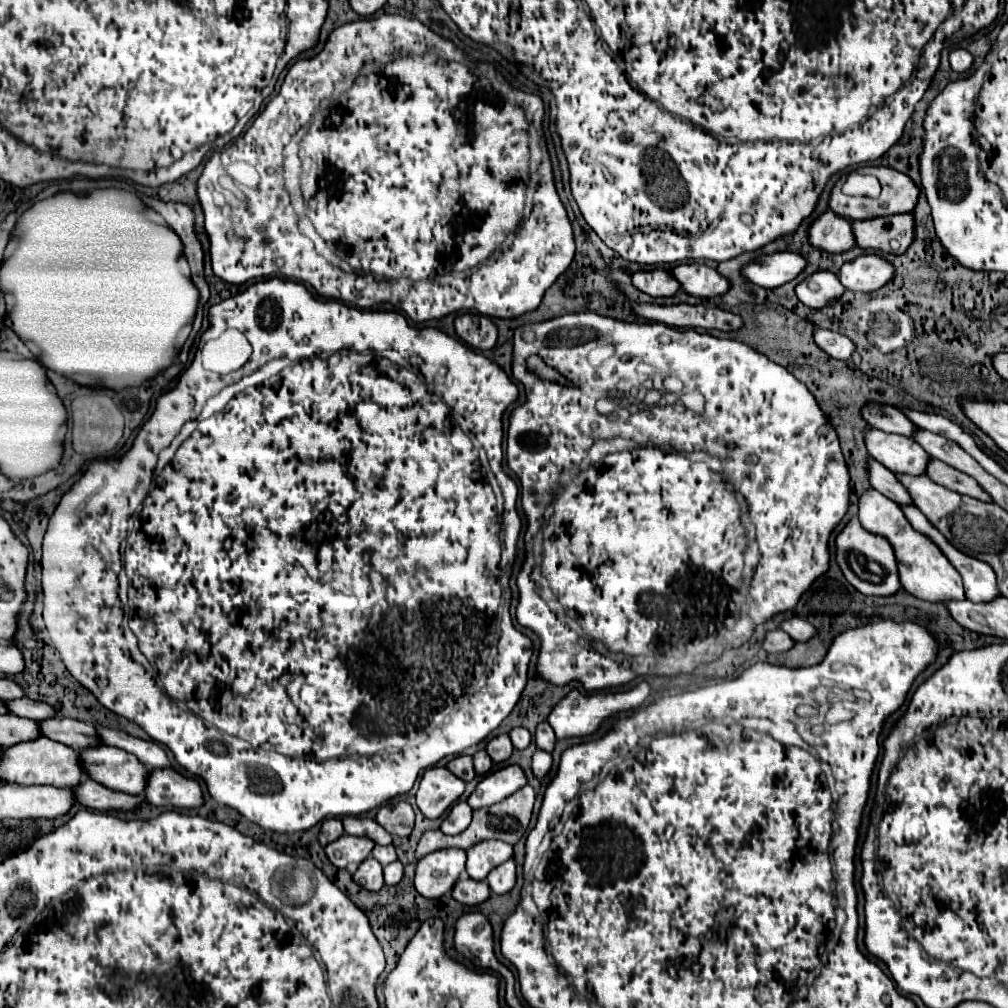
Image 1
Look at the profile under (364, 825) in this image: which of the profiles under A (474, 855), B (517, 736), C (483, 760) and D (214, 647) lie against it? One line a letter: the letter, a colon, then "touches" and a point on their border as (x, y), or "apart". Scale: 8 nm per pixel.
A: apart
B: apart
C: apart
D: touches (351, 815)

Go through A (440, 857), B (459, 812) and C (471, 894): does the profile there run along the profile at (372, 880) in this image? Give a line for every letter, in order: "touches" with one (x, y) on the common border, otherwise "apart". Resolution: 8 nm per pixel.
A: apart
B: apart
C: apart

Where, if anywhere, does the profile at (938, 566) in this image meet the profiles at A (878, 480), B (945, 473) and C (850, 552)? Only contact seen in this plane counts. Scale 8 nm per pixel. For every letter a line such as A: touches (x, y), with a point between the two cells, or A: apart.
A: touches (885, 495)
B: apart
C: touches (889, 543)

